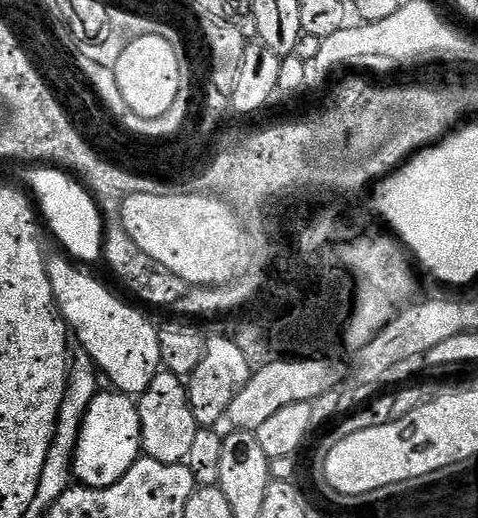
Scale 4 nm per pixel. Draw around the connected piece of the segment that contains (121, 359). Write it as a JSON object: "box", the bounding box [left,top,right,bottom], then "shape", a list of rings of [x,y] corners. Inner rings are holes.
{"box":[46,257,163,396],"shape":[[[51,257],[46,264],[46,275],[50,278],[50,287],[54,293],[54,305],[58,313],[64,319],[65,325],[69,327],[78,337],[77,345],[88,352],[90,359],[99,371],[111,382],[113,389],[119,394],[140,396],[152,384],[152,380],[163,369],[161,360],[159,327],[154,327],[144,315],[138,310],[133,310],[126,302],[121,302],[108,287],[102,282],[97,282],[90,274],[85,274],[69,257]]]}

